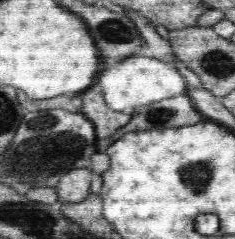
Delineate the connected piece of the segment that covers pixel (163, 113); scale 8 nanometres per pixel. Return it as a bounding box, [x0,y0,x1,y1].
[97,93,204,153]

